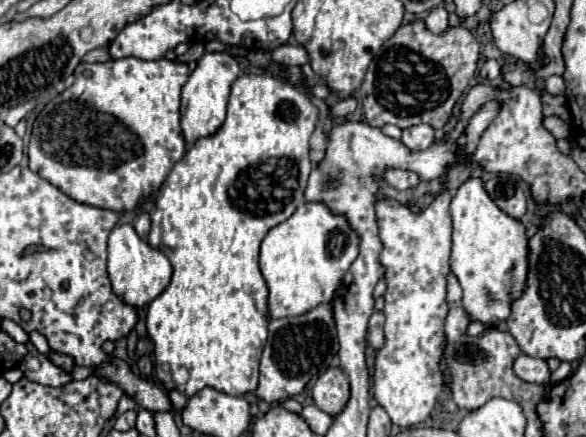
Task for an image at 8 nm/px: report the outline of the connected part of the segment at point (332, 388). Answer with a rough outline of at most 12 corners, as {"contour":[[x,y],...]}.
{"contour":[[325,369],[311,389],[315,405],[337,415],[349,401],[349,377]]}

